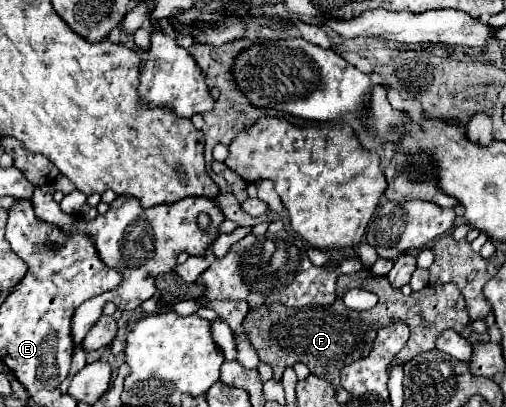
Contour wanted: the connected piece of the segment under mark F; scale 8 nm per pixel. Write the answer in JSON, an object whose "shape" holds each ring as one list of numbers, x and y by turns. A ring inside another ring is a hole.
{"shape":[[361,269,357,275,345,275,341,279,341,291,337,291,339,297,331,307,305,307,305,309,289,309,283,303,271,303,271,305,261,305,253,311,249,311,243,319,243,329,253,345,253,349,259,355,261,363,267,363,273,367,273,379,279,381,281,373,285,367,291,367,293,363,303,363,309,367,313,375,319,375,321,379,329,381,333,387,339,385,339,369,341,365,361,359,371,351,375,333,379,327,389,323,391,319,399,319,409,325,411,335,409,341,403,347,403,359,397,361,409,361,415,355,423,351,431,351,435,347,437,337,445,329,453,329,455,333,463,335,471,343,485,343,489,341,489,335,475,335,471,329,471,319,465,315,465,303,463,295,457,291,453,283,445,283,439,287,425,287,417,293,411,293,405,297,401,289,391,287,387,277,373,275,367,269],[353,287,363,287,379,297,379,303,369,309,369,311,353,311,343,305,343,293,353,289]]}

